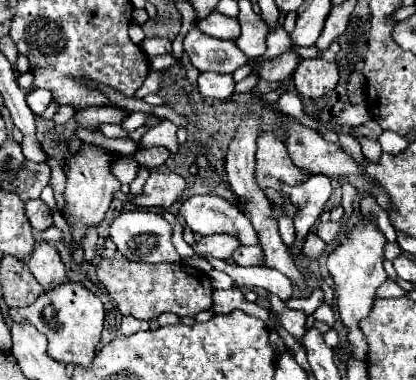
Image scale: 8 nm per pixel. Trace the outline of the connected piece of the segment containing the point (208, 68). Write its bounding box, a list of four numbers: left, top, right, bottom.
[183,26,249,74]

